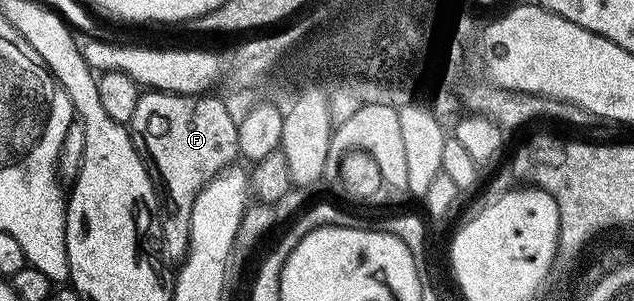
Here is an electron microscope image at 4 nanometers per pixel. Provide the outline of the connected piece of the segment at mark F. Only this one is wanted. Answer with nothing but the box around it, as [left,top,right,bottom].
[127,91,238,258]

